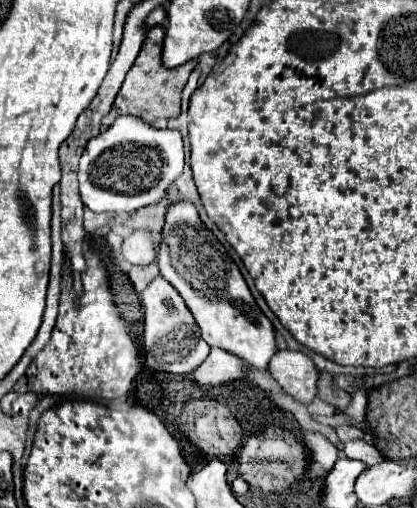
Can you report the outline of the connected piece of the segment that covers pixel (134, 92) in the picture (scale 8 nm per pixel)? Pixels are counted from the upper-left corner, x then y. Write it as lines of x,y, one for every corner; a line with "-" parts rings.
153,26
149,28
141,52
135,60
135,64
131,66
117,98
115,104
111,108
111,112
103,118
103,126
109,128
117,116
121,114
129,114
129,116
139,116
143,122
147,124
155,124
155,120
159,118
177,118
179,116
179,106
181,106
181,90
187,84
187,78
191,74
191,70
197,66
197,60
191,60
179,68
165,68
161,64
161,46
163,46
163,36
165,36
165,28
163,26

